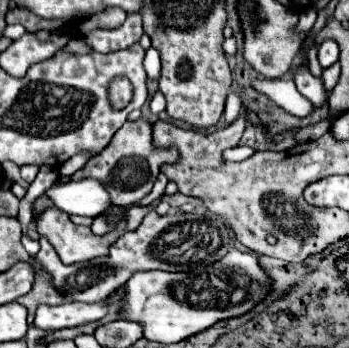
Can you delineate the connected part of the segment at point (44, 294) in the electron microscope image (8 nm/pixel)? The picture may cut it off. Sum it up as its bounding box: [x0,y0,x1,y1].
[19,270,63,325]

